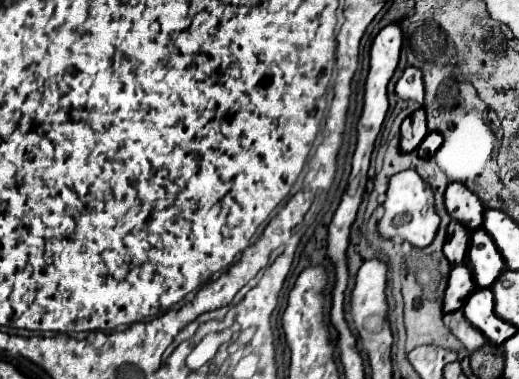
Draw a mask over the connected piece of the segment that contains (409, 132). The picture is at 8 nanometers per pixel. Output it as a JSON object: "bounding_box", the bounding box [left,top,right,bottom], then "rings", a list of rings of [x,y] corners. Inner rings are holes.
{"bounding_box":[400,109,428,153],"rings":[[[418,109],[416,113],[412,113],[402,123],[402,131],[400,131],[400,151],[402,153],[414,151],[418,147],[418,143],[426,137],[426,133],[428,133],[428,129],[426,129],[426,115],[424,115],[424,109]]]}

